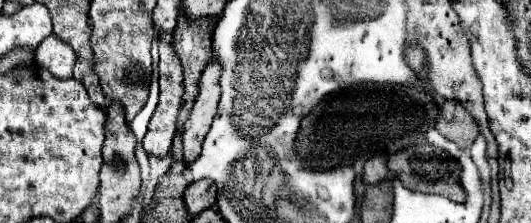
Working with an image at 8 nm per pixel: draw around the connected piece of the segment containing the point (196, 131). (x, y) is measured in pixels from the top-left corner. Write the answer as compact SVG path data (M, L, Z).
M214 60L206 66L202 78L200 78L200 96L196 98L190 116L184 124L182 132L182 146L184 146L184 162L192 162L198 158L202 150L202 142L210 130L210 124L216 116L218 100L220 100L220 80L222 66Z

